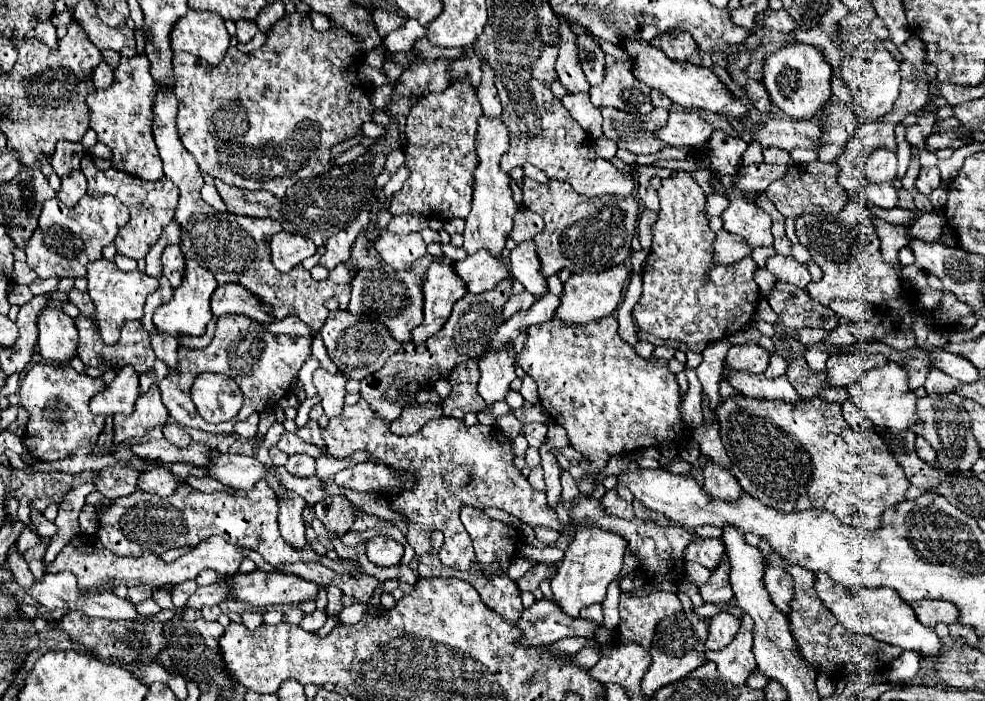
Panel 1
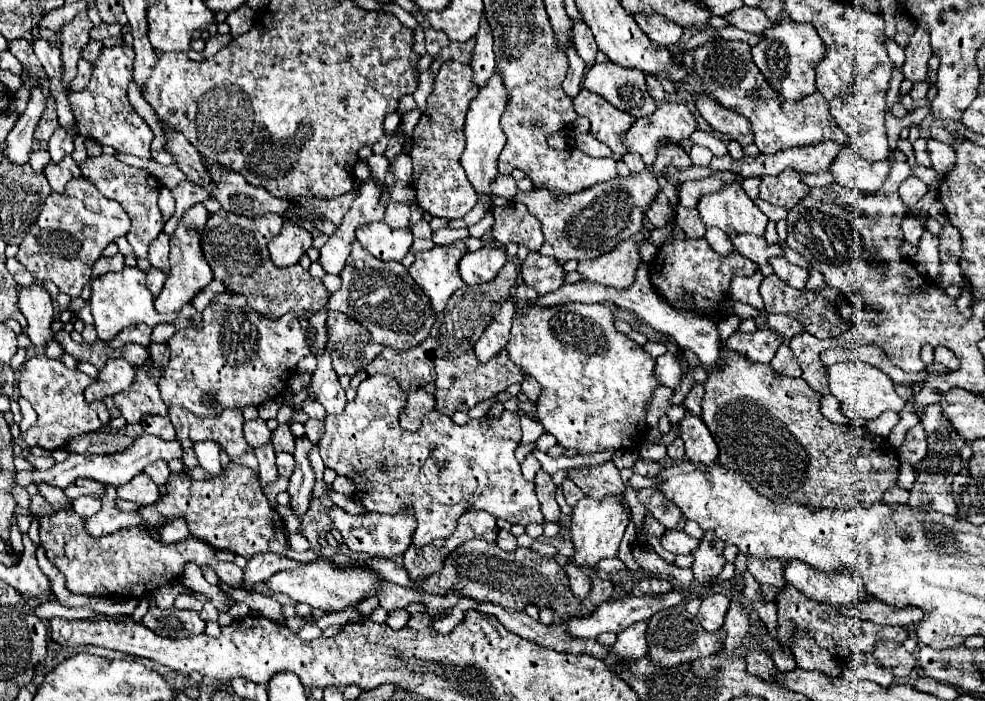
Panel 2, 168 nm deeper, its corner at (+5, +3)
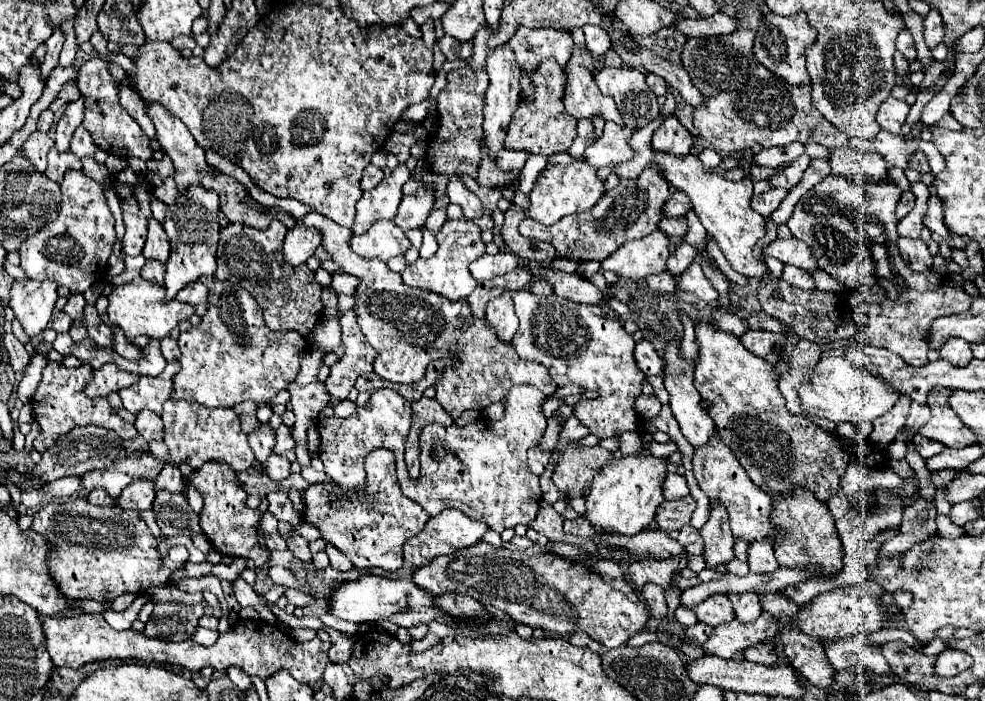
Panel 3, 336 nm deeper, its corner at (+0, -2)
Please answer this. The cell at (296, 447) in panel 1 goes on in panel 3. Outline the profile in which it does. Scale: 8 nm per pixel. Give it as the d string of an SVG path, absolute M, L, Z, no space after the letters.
M279 425L275 433L277 433L277 443L273 447L273 453L293 461L295 459L295 441L293 441L293 437L289 433L289 427L287 425Z

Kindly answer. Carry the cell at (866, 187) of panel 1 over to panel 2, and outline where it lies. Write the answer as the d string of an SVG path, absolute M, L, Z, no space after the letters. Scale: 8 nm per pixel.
M849 138L848 144L842 144L842 146L844 146L844 152L836 158L836 164L832 164L832 168L830 168L830 172L832 172L834 178L836 178L836 182L838 182L840 186L844 186L844 188L856 188L856 190L866 192L866 194L878 192L878 190L884 186L886 178L888 178L890 162L886 160L884 164L868 164L866 160L860 160L860 156L856 156L856 150L850 147Z

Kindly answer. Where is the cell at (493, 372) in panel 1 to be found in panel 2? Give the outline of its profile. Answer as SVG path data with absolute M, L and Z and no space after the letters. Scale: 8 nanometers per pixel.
M504 300L502 308L500 308L500 314L494 318L494 322L486 328L484 336L474 346L474 354L476 354L478 362L486 364L494 356L498 356L500 350L508 344L512 318L514 318L514 302Z

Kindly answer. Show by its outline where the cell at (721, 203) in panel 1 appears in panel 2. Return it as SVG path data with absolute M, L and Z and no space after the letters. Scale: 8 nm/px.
M678 206L676 210L676 224L688 234L688 236L704 236L706 228L702 224L702 218L698 214L698 210L688 210L684 206Z

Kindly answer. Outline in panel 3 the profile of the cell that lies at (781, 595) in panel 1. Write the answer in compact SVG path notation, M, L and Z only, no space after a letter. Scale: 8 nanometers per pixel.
M753 541L749 545L749 557L747 557L749 569L753 573L771 573L777 569L777 559L773 555L773 545L769 541Z

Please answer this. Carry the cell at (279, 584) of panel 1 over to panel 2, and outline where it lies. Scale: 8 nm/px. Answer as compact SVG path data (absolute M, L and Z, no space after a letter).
M318 560L316 564L302 564L296 570L278 572L278 574L270 576L264 584L268 586L270 592L286 594L294 602L304 602L304 604L310 604L312 608L320 608L320 610L340 612L346 606L356 606L356 602L362 598L374 596L372 584L376 584L376 580L378 580L378 576L372 576L372 572L368 572L368 570L352 568L352 570L344 572L344 570L332 568L332 564L328 564L326 560Z

